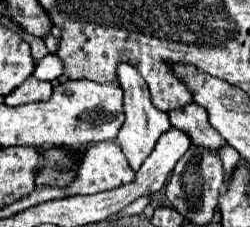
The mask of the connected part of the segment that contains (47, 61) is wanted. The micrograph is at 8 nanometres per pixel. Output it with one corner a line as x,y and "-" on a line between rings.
48,54
35,67
34,77
41,81
53,81
63,74
63,63
56,54

